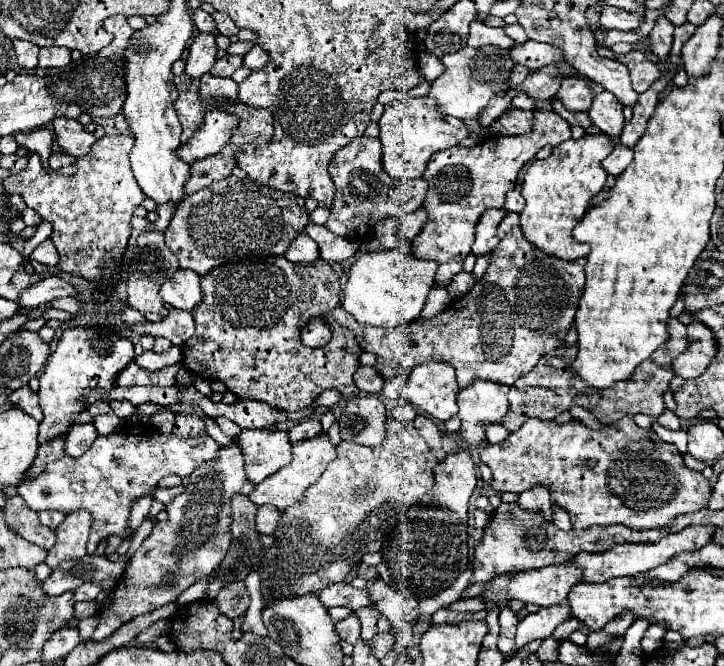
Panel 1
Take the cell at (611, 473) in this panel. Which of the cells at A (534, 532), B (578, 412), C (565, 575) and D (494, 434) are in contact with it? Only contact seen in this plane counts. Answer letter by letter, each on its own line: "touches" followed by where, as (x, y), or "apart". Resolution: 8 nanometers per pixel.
A: touches (610, 524)
B: touches (588, 426)
C: apart
D: touches (501, 441)

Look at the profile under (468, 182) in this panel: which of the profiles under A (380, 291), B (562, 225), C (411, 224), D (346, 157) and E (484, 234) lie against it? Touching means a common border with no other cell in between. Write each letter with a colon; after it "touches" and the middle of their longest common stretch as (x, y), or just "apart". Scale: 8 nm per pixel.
A: touches (426, 259)
B: touches (562, 141)
C: touches (423, 225)
D: touches (426, 190)
E: touches (477, 223)

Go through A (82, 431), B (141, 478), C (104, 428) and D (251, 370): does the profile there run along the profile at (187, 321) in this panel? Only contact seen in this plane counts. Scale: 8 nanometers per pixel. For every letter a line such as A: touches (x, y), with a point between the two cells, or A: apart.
A: apart
B: apart
C: apart
D: touches (194, 329)

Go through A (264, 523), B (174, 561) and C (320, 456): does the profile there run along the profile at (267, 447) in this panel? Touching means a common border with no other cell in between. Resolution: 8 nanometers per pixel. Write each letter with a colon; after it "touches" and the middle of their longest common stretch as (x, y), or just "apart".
A: apart
B: touches (243, 458)
C: touches (280, 468)

